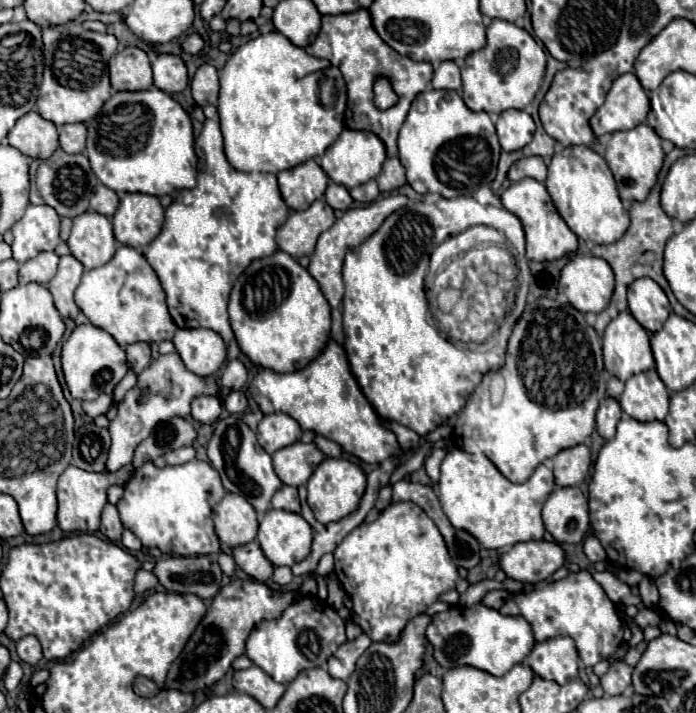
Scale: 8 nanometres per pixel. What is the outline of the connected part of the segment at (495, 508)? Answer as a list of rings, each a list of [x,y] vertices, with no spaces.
[[[449,450],[441,462],[441,478],[437,496],[449,522],[465,532],[471,532],[483,548],[503,548],[517,542],[541,540],[545,534],[541,508],[553,490],[553,472],[543,464],[535,468],[523,484],[509,482],[485,454],[467,454]]]

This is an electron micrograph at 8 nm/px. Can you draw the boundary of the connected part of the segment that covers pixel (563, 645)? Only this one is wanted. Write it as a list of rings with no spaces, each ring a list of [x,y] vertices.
[[[555,636],[545,642],[537,642],[527,656],[527,664],[535,674],[557,684],[577,678],[579,656],[575,642],[569,636]]]

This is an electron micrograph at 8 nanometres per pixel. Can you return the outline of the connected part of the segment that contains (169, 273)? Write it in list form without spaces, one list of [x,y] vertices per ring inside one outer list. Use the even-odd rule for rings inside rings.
[[[205,120],[203,132],[195,140],[197,154],[197,186],[191,190],[175,192],[171,206],[165,210],[165,224],[161,234],[147,246],[145,260],[151,264],[159,282],[167,294],[167,308],[173,322],[179,328],[209,328],[217,332],[225,344],[233,340],[233,330],[229,326],[227,302],[229,292],[237,276],[253,262],[277,252],[275,232],[289,218],[291,208],[283,202],[279,194],[279,184],[275,174],[263,172],[239,172],[231,168],[223,154],[223,136],[215,120]]]

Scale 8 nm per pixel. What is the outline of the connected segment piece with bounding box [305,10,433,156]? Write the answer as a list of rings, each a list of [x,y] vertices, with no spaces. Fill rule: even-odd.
[[[357,10],[351,14],[323,16],[321,30],[317,40],[305,48],[311,56],[327,58],[335,64],[347,85],[347,108],[344,113],[344,125],[351,130],[373,130],[387,146],[387,156],[397,156],[397,134],[405,122],[411,102],[419,92],[431,84],[433,68],[429,62],[413,62],[411,58],[399,56],[391,46],[387,46],[377,32],[373,30],[371,16],[367,10]],[[377,74],[383,74],[391,80],[393,90],[399,94],[399,104],[389,110],[377,110],[373,106],[373,80]]]

